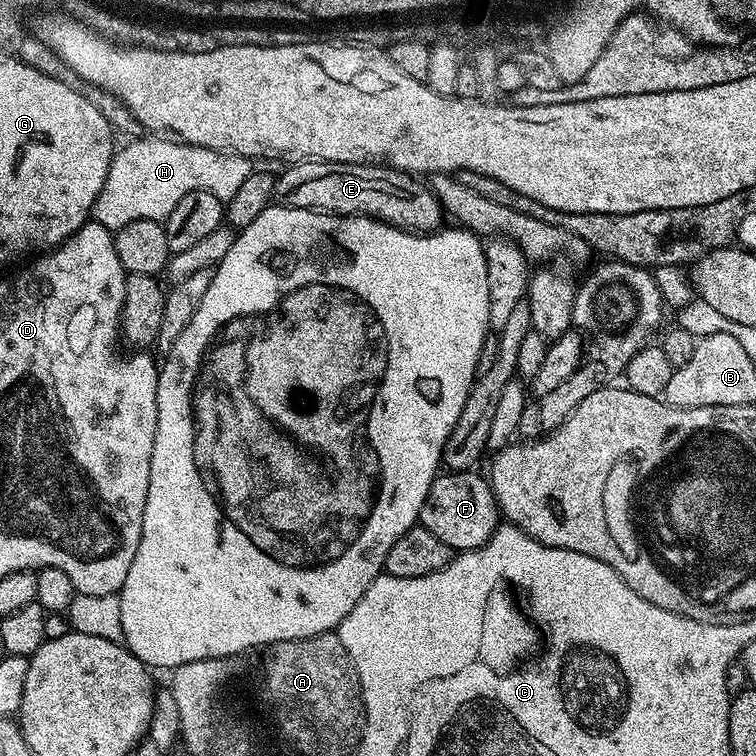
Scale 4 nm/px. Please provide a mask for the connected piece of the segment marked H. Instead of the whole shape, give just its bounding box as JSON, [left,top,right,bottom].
[91,134,254,230]

